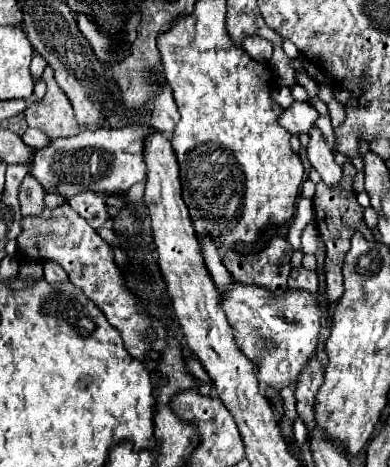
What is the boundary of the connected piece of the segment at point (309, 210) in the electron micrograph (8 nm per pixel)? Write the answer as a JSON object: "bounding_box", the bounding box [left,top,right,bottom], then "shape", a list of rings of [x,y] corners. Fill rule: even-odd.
{"bounding_box":[287,197,314,251],"shape":[[[299,197],[296,213],[288,225],[287,239],[294,251],[301,250],[301,235],[305,227],[314,221],[314,206],[312,200]]]}

